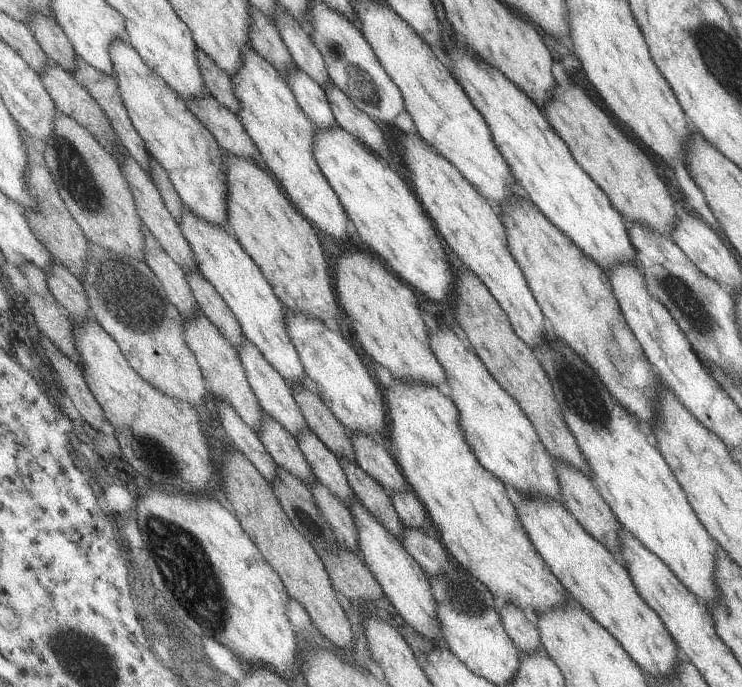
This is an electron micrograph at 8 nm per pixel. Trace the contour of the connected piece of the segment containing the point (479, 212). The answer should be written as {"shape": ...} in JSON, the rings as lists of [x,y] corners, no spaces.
{"shape":[[[398,133],[398,146],[402,158],[410,171],[412,182],[409,184],[419,199],[425,212],[433,222],[435,230],[460,258],[464,268],[468,268],[483,286],[492,294],[498,305],[506,312],[506,317],[514,333],[534,350],[544,336],[544,322],[520,266],[514,261],[506,239],[506,228],[501,216],[486,198],[474,190],[466,178],[444,158],[440,158],[430,144],[426,144],[418,134]]]}

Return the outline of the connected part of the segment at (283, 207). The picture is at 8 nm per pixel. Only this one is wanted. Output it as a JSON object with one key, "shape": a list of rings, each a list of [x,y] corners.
{"shape":[[[225,154],[224,168],[228,182],[227,229],[258,266],[284,307],[334,329],[332,320],[338,316],[338,300],[312,224],[293,208],[276,182],[253,161]]]}

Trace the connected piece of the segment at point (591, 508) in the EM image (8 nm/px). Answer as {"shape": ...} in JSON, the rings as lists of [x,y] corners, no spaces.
{"shape":[[[560,463],[556,464],[556,474],[558,474],[560,492],[562,492],[562,498],[564,498],[563,505],[565,508],[573,515],[573,518],[582,528],[584,528],[585,532],[588,532],[590,536],[608,548],[610,554],[614,556],[614,559],[625,567],[626,562],[623,562],[622,546],[620,546],[621,525],[620,522],[618,522],[618,518],[614,515],[614,512],[610,509],[610,506],[606,504],[606,500],[598,493],[591,478],[580,474],[580,472],[574,470],[572,466],[566,466],[566,464]]]}

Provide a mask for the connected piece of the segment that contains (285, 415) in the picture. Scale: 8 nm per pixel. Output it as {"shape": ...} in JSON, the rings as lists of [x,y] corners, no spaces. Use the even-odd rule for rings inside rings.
{"shape":[[[244,337],[242,344],[238,346],[238,355],[241,364],[245,370],[247,381],[252,389],[253,394],[256,396],[258,405],[261,407],[263,414],[270,416],[272,420],[276,420],[284,430],[290,432],[295,439],[298,436],[302,436],[304,432],[308,432],[308,426],[306,426],[306,420],[298,407],[298,404],[294,401],[294,394],[291,386],[264,360],[264,356],[260,354],[260,350],[250,344]]]}

